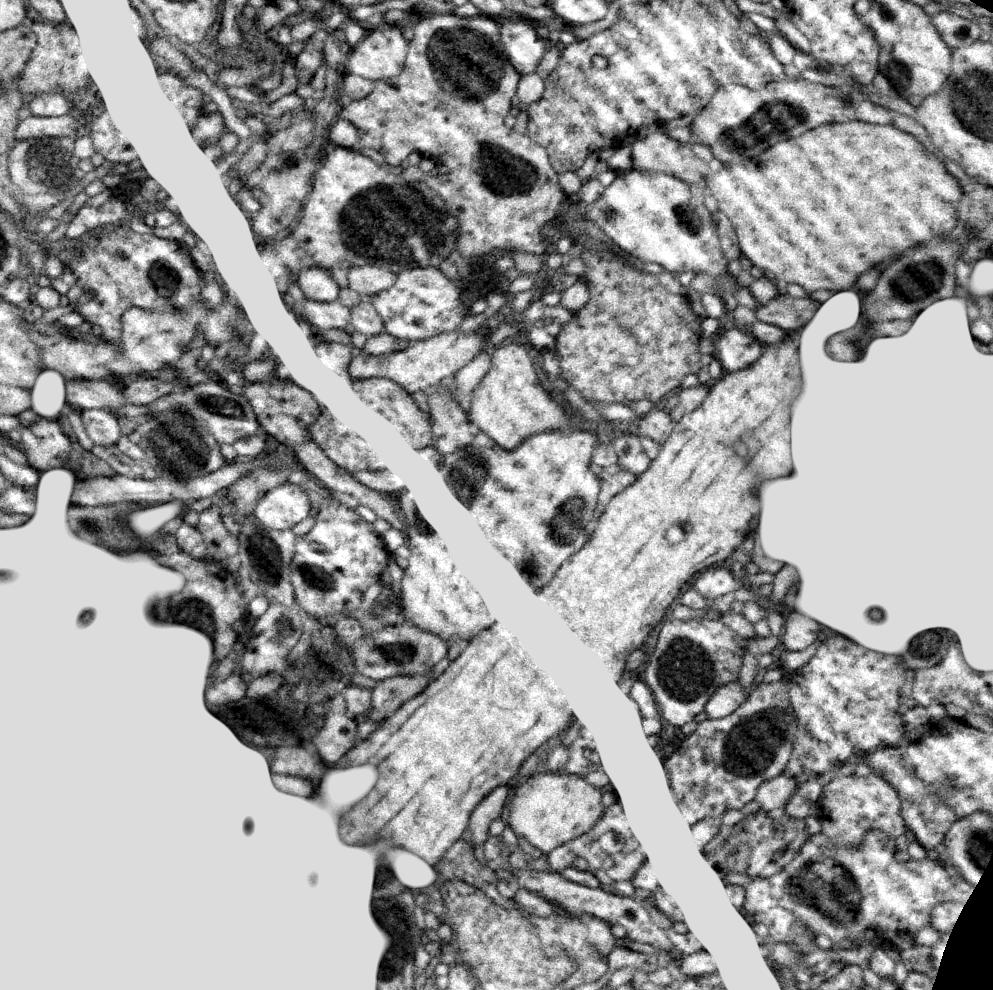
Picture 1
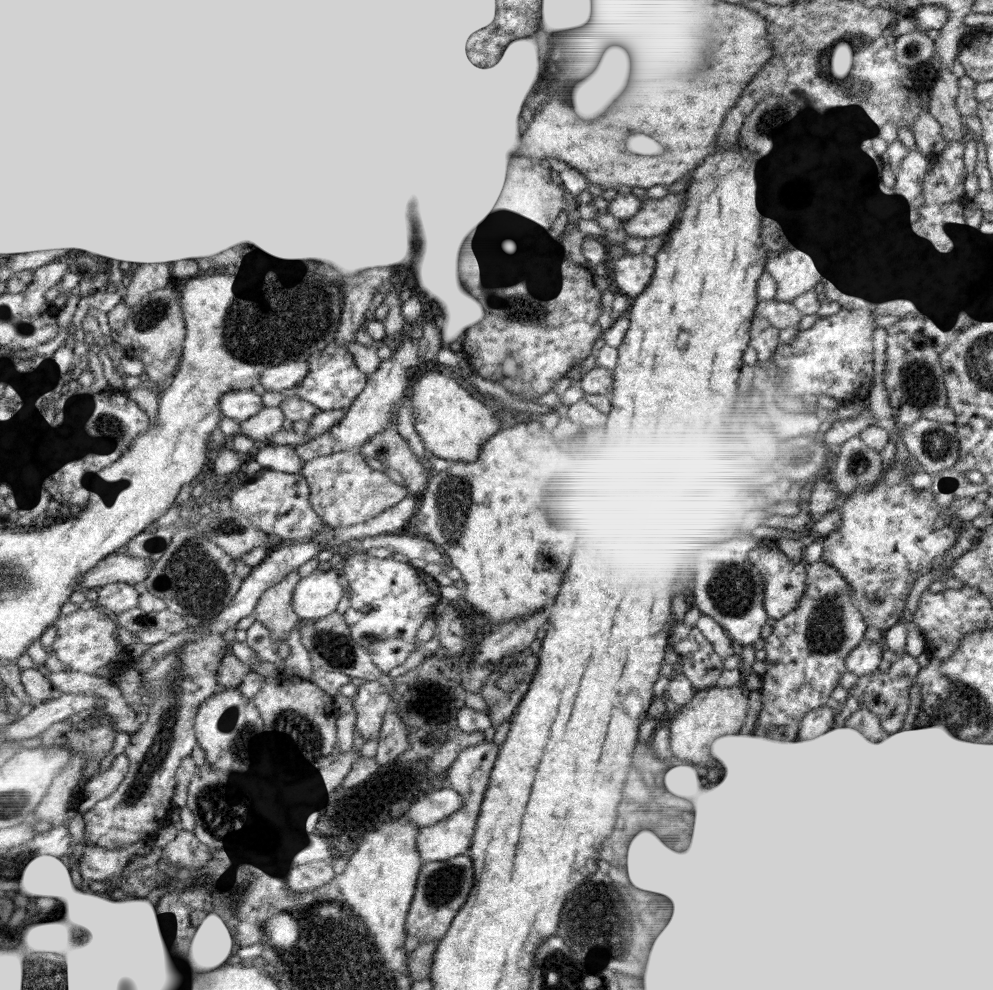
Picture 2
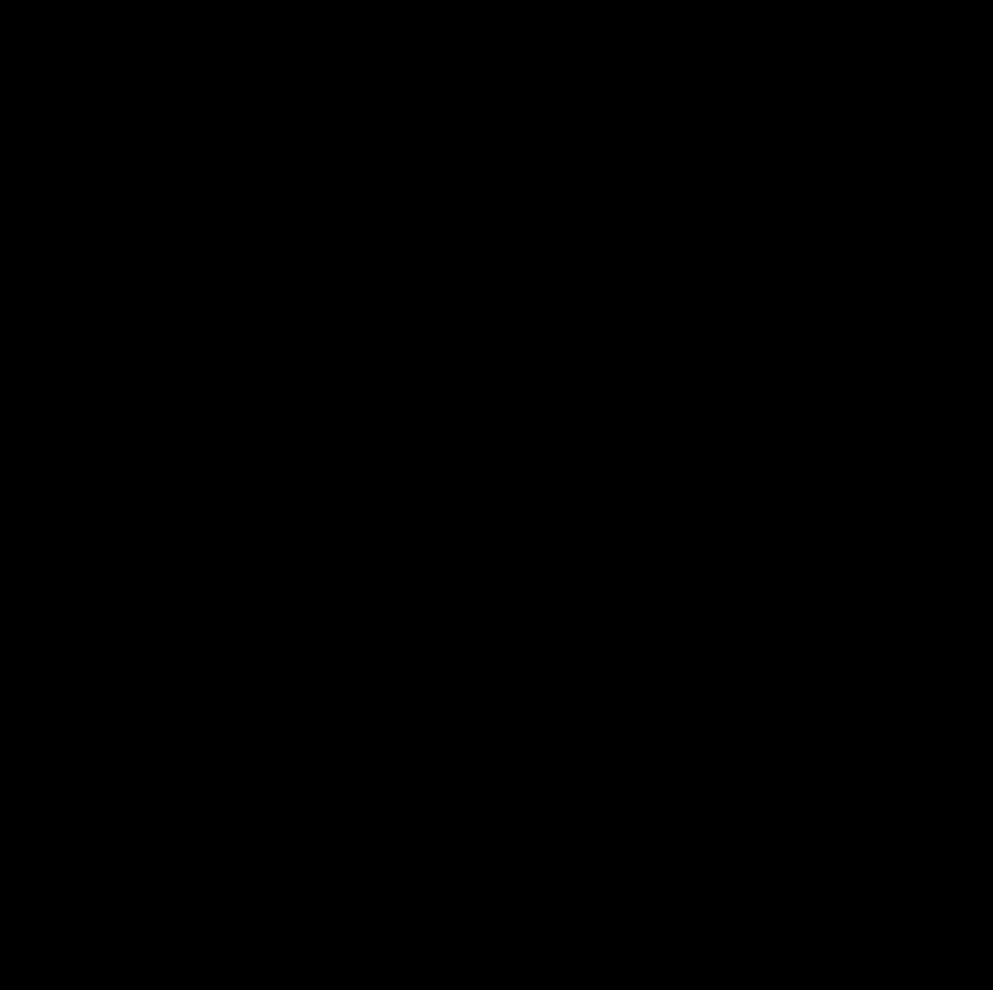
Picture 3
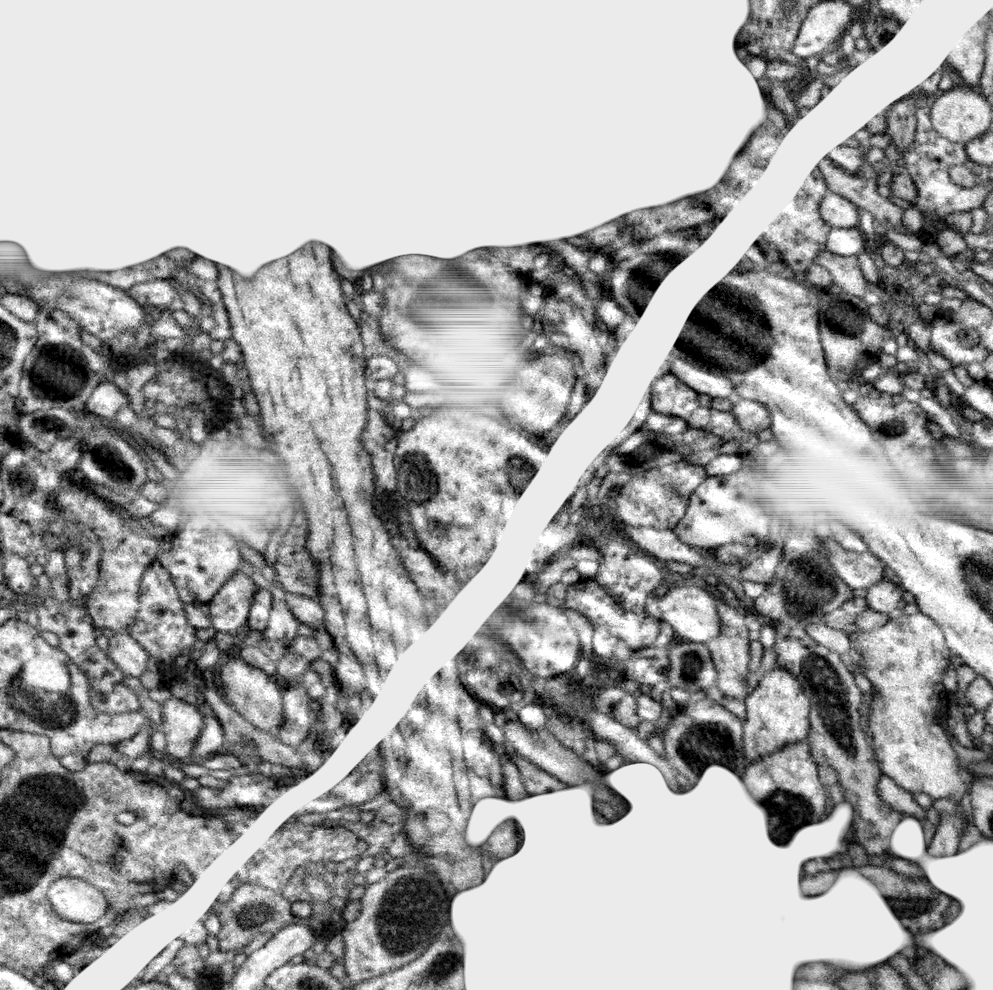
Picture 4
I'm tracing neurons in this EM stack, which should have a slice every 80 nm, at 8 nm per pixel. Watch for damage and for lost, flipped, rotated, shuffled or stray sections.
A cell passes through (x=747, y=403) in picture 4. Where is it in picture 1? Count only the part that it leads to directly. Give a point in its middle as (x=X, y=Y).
(x=317, y=284)

